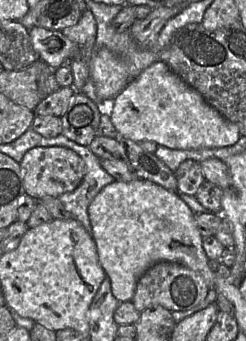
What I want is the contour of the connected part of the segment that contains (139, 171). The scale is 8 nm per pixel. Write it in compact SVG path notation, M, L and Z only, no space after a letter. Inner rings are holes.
M120 137L120 142L124 145L127 161L138 178L151 181L169 191L177 192L174 172L164 162L153 153L144 150L138 142L123 137Z

